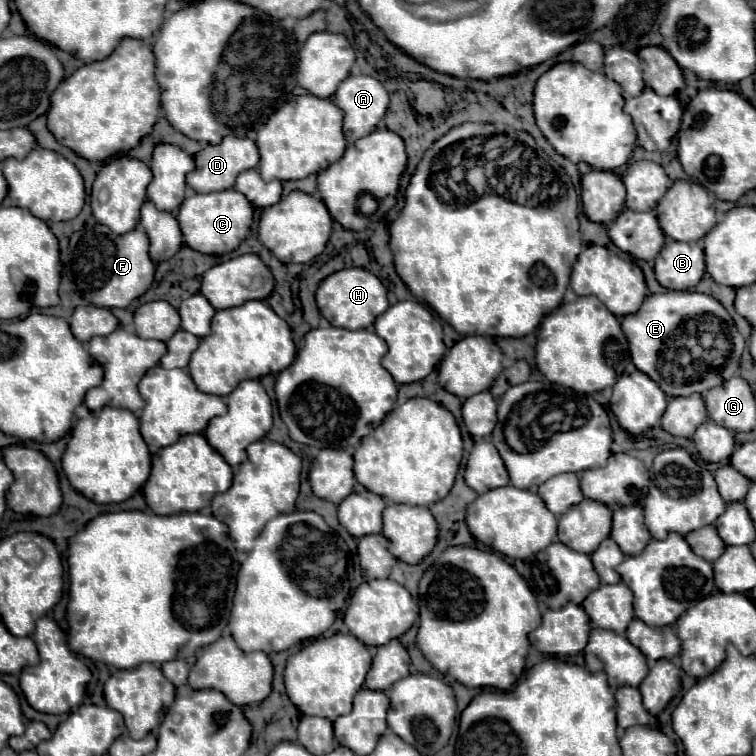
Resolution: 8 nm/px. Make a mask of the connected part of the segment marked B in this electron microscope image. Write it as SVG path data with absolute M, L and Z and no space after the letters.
M668 241L656 257L654 271L666 289L692 289L704 275L704 251L698 243Z

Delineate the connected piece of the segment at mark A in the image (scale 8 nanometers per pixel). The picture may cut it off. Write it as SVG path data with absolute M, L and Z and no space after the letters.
M350 75L334 93L336 105L344 111L344 135L348 143L370 135L384 117L390 97L384 85L370 75Z

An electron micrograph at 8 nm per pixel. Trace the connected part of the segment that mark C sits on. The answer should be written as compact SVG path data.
M226 189L218 193L196 193L184 199L178 211L178 223L184 235L184 243L200 253L210 255L224 255L234 249L246 239L250 225L252 225L254 209L244 195L236 189Z

